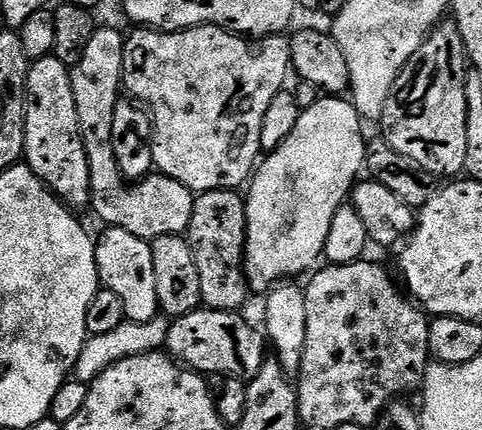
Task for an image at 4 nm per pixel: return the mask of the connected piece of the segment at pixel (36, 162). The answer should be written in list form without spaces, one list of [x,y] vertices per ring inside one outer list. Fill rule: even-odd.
[[[44,56],[38,60],[32,61],[29,65],[29,73],[27,74],[27,94],[25,95],[25,113],[27,114],[27,146],[25,147],[24,163],[29,165],[29,169],[37,176],[38,180],[43,181],[51,191],[53,191],[57,199],[70,210],[78,210],[77,208],[88,209],[90,207],[89,195],[91,194],[91,186],[89,185],[89,167],[87,166],[87,150],[83,146],[83,138],[79,130],[79,114],[75,110],[75,94],[71,90],[71,78],[69,73],[70,65],[59,62],[57,56]]]

